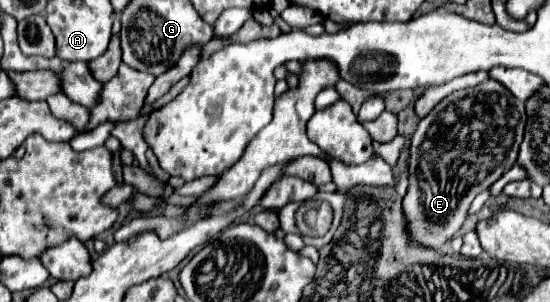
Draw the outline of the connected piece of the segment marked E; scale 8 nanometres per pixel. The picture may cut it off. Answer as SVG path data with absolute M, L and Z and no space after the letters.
M492 79L450 93L418 123L408 157L410 187L402 203L412 241L442 247L452 239L472 199L516 163L524 123L524 103Z

